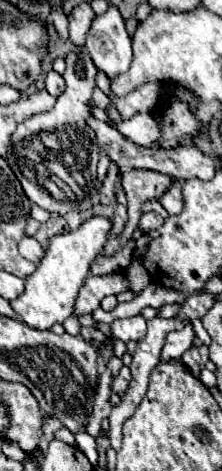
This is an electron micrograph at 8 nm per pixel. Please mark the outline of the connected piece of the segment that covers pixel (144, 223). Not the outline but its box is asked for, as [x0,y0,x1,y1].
[138,215,164,233]

